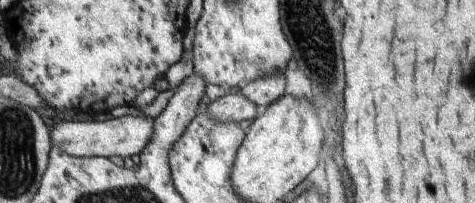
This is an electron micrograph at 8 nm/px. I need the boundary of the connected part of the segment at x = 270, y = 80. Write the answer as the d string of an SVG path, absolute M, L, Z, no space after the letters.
M274 73L248 83L240 92L255 106L270 106L285 94L284 73Z

